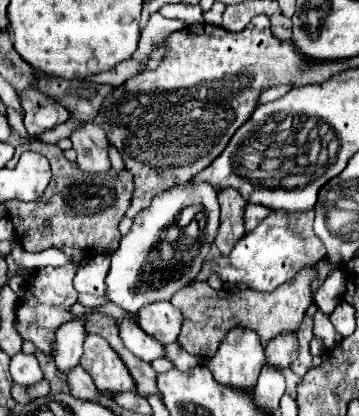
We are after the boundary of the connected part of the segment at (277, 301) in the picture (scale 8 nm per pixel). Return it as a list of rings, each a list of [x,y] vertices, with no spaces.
[[[316,265],[304,267],[292,281],[280,285],[272,293],[256,293],[254,289],[240,289],[238,293],[230,291],[214,291],[204,281],[196,281],[184,289],[180,289],[170,303],[184,313],[184,325],[178,335],[178,345],[186,349],[190,355],[210,359],[218,351],[220,341],[224,339],[226,331],[234,325],[242,325],[248,329],[254,329],[262,343],[268,343],[272,337],[296,331],[300,327],[300,321],[304,319],[306,309],[312,305],[312,277],[316,277]]]

